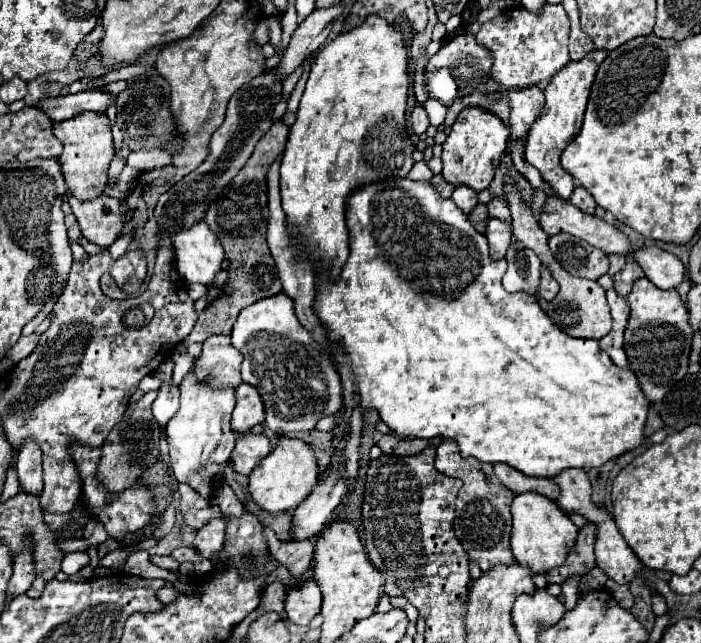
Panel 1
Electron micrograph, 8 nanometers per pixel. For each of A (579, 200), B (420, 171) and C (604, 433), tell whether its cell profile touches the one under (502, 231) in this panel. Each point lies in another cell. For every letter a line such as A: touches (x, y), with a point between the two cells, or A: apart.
A: apart
B: apart
C: touches (488, 250)

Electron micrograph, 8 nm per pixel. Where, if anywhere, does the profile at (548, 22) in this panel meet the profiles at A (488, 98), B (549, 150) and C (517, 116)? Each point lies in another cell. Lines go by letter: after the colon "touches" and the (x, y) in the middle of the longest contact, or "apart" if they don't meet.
A: touches (499, 83)
B: touches (560, 69)
C: touches (523, 88)

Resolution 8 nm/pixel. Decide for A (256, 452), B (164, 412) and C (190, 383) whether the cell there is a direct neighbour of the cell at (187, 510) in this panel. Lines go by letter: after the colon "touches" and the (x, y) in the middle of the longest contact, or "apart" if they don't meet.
A: apart
B: apart
C: touches (195, 491)

